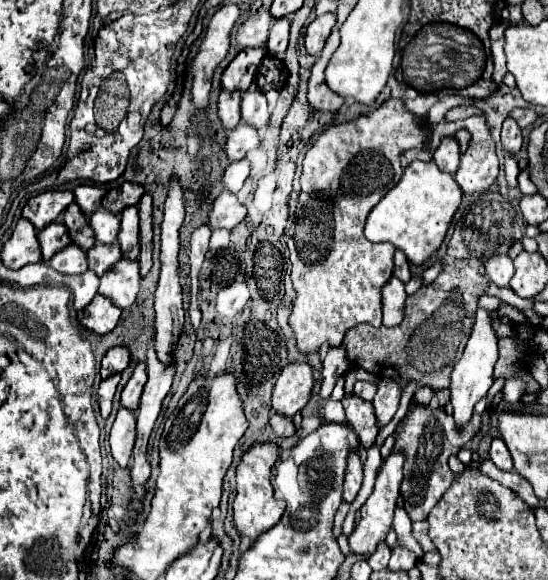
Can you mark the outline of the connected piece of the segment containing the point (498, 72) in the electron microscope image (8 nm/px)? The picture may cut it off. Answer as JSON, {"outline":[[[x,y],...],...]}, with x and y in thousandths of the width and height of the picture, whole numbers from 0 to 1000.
{"outline":[[[920,67],[898,74],[898,105],[901,105],[898,140],[901,140],[905,147],[912,147],[916,136],[920,136],[920,129],[923,129],[923,95],[920,95],[916,78],[920,78]]]}

